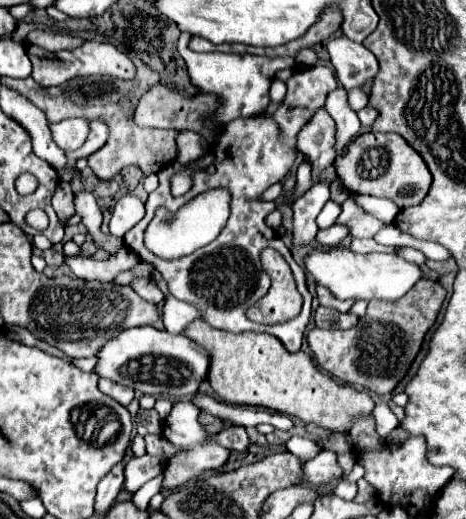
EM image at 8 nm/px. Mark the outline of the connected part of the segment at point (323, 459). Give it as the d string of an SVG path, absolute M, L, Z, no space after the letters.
M323 450L315 460L305 462L303 466L303 480L307 486L329 486L331 482L339 480L343 476L343 468L337 460L335 452L327 452Z

